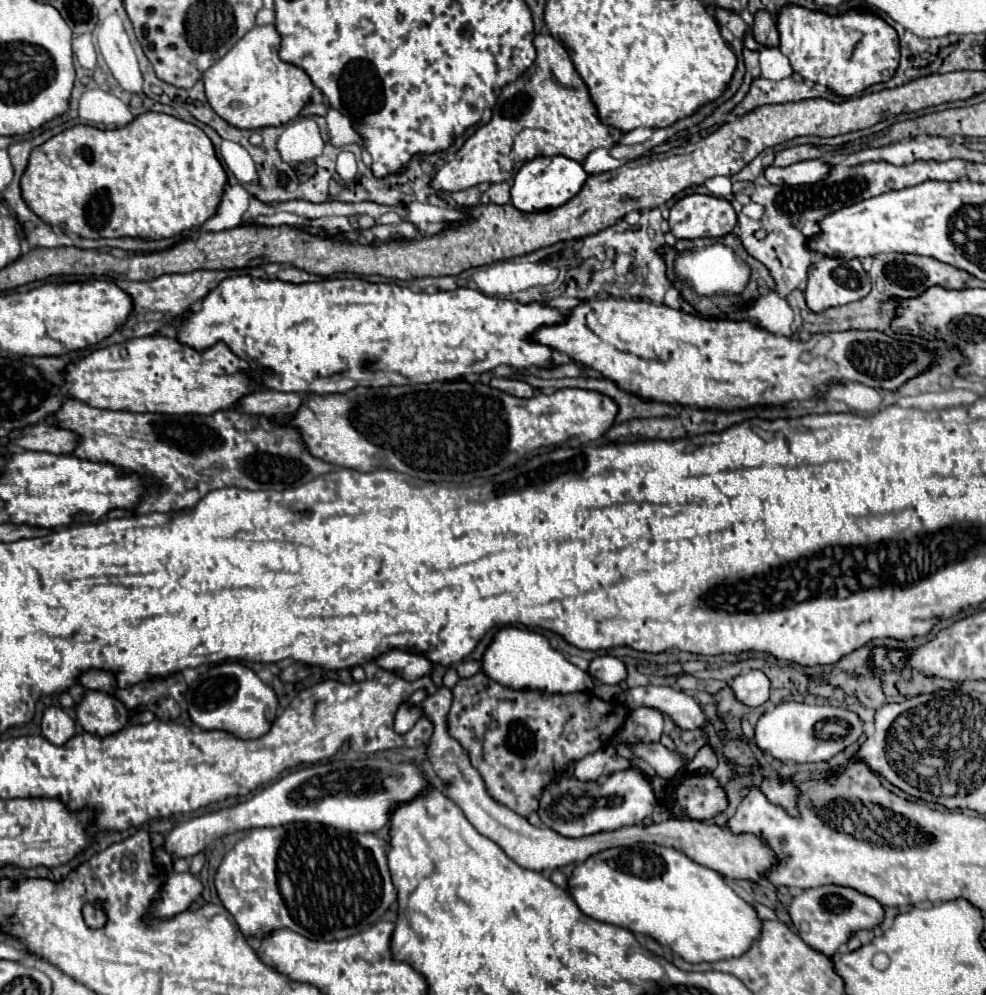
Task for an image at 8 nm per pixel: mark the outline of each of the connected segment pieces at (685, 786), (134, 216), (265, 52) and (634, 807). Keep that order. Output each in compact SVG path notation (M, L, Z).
M685 775L671 793L691 819L711 819L727 807L725 791L711 775Z
M141 113L123 129L97 129L91 125L75 125L35 147L29 165L21 177L21 195L29 209L51 227L61 227L79 237L143 237L163 239L185 229L201 227L221 199L221 187L227 173L219 163L211 139L183 119L165 113Z
M255 25L227 51L223 59L219 59L215 65L211 65L203 73L205 95L209 99L209 105L215 109L219 117L223 117L227 123L241 127L241 129L259 129L259 127L285 125L299 115L299 111L311 99L313 83L301 67L279 59L279 47L281 47L281 35L277 33L275 25Z
M627 769L601 779L601 783L583 783L575 777L553 781L549 787L545 787L545 795L541 797L539 817L547 827L565 837L585 837L601 831L641 825L653 813L655 803L657 799L645 775L639 769Z

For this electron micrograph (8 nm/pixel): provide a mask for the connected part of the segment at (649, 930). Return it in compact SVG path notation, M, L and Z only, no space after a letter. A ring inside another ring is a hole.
M635 843L631 847L611 847L591 855L587 861L575 865L567 891L579 905L579 909L597 921L611 923L631 933L653 937L659 945L667 945L673 953L681 955L687 963L721 961L743 955L753 939L761 933L761 921L755 909L743 901L717 871L695 863L685 853L671 847L659 847L655 843Z

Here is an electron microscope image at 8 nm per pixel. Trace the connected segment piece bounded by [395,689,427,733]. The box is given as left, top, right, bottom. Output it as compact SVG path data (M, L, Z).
M419 689L409 697L407 703L399 705L397 715L395 715L395 731L397 733L407 733L417 723L419 715L421 715L421 711L417 709L417 703L421 703L425 697L427 697L427 691Z

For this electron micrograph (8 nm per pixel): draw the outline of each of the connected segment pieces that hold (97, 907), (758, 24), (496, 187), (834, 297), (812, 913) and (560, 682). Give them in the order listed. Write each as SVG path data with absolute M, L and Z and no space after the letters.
M101 901L87 903L83 907L83 917L85 917L85 921L87 921L89 927L101 927L105 923L105 913L101 909Z
M757 11L755 13L755 23L753 23L753 35L755 41L767 47L777 47L779 45L779 33L775 27L775 21L767 11Z
M491 183L483 197L481 197L481 203L497 203L497 205L505 205L511 201L511 195L509 195L509 183Z
M823 257L821 261L813 263L809 267L809 279L807 279L807 289L805 289L805 301L811 311L823 311L827 307L837 307L845 305L851 301L859 301L867 297L871 291L871 281L865 269L861 267L859 259L831 259Z
M821 885L815 889L803 889L799 895L795 895L787 907L787 913L799 937L815 951L831 957L839 949L839 945L849 941L851 933L879 925L883 919L883 905L873 897L867 897L849 887Z
M503 627L495 633L493 641L483 653L481 669L489 679L505 687L545 687L545 691L561 693L593 691L593 677L587 671L581 671L563 653L555 651L545 635L519 627Z

